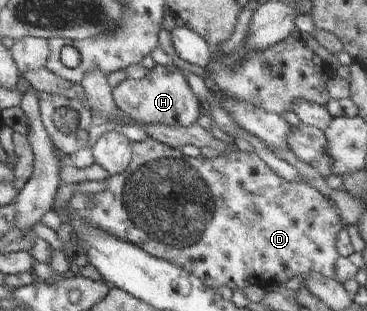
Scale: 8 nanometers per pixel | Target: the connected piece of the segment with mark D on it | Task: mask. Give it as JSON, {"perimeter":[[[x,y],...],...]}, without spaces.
{"perimeter":[[[151,137],[139,142],[132,142],[130,148],[131,160],[127,164],[127,168],[119,174],[109,175],[109,178],[105,179],[105,189],[95,193],[95,196],[91,198],[91,202],[89,202],[91,206],[82,208],[77,212],[83,218],[83,222],[89,222],[91,226],[95,226],[95,230],[106,231],[107,234],[114,235],[115,238],[133,243],[145,254],[164,260],[192,274],[203,282],[203,286],[209,286],[209,288],[216,289],[218,286],[227,286],[233,291],[248,286],[257,286],[263,289],[267,284],[285,283],[290,278],[307,271],[317,272],[335,281],[335,260],[340,257],[335,250],[335,243],[337,232],[343,227],[340,222],[341,218],[335,209],[335,205],[306,182],[287,182],[283,180],[270,168],[267,168],[265,162],[253,151],[223,152],[223,154],[217,154],[212,159],[203,155],[188,157],[182,155],[179,148],[171,148],[153,140]]]}

